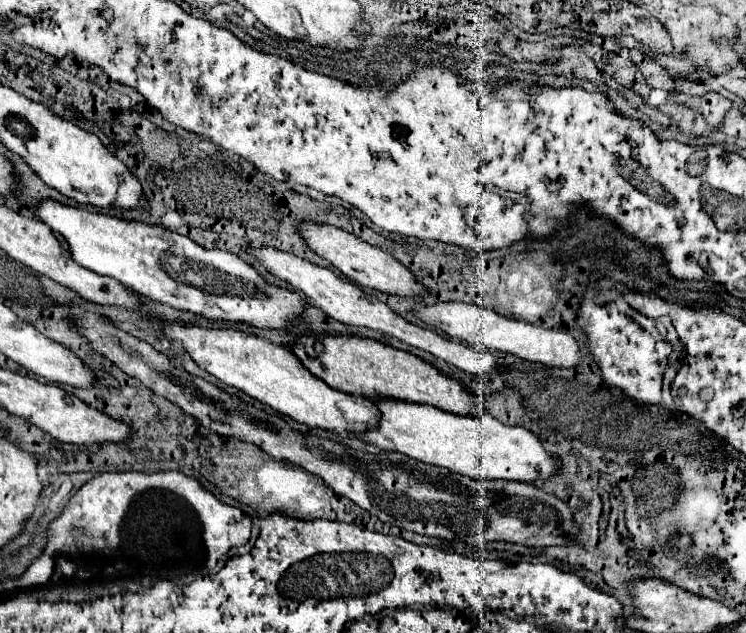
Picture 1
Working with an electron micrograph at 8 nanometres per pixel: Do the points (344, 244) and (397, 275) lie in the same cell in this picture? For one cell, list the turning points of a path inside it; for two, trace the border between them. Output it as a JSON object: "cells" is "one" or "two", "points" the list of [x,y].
{"cells":"one","points":[[371,260]]}

